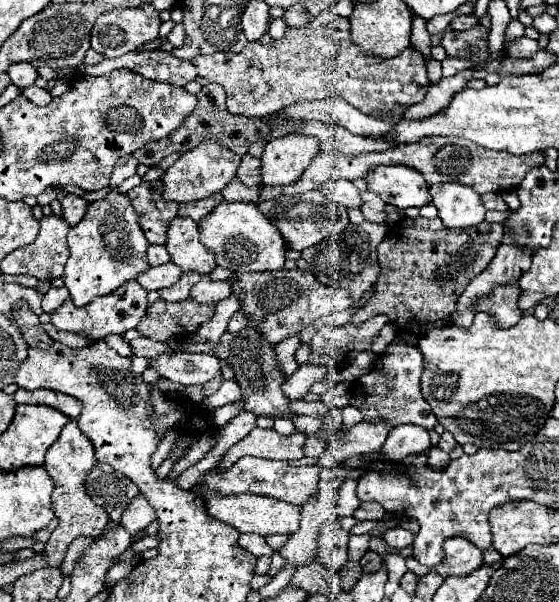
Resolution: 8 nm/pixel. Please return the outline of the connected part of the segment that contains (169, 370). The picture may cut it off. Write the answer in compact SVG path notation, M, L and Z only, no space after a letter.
M176 352L176 354L158 354L150 358L150 368L154 368L160 376L190 386L190 384L206 384L220 372L220 362L210 354L190 354L190 352Z

